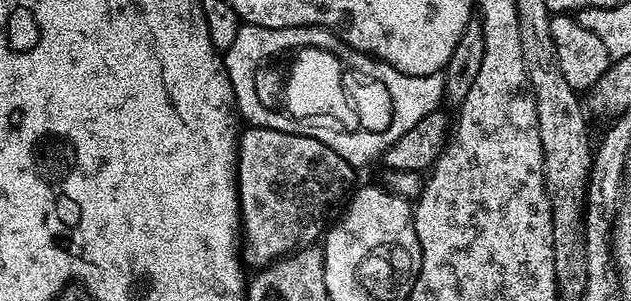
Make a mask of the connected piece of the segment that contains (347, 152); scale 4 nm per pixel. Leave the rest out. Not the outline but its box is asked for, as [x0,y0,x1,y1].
[223,24,445,168]

